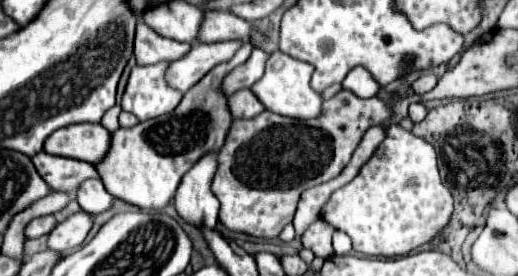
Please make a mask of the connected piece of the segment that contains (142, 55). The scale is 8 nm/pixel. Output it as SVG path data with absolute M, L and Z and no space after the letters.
M138 21L136 39L134 39L134 57L138 65L152 65L160 61L180 59L188 53L190 43L178 43L172 39L164 39L154 29L150 29L144 21Z

